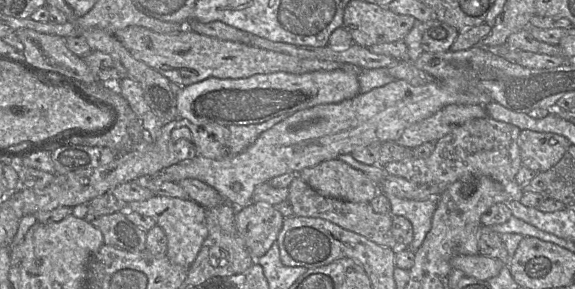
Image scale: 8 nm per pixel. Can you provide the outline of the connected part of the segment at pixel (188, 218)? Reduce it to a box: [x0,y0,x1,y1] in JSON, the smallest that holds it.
[126,195,208,268]

